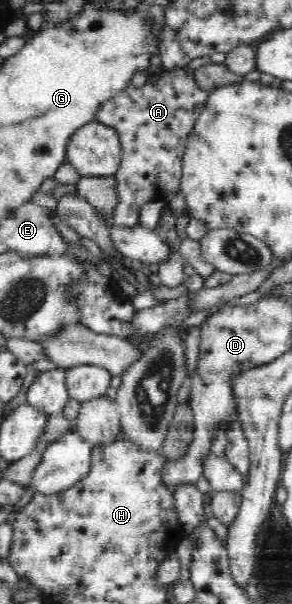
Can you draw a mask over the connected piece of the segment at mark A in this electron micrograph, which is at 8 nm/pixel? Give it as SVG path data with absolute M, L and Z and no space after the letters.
M192 67L170 73L158 70L155 74L162 76L142 87L130 83L98 106L93 115L93 123L113 128L120 139L122 162L115 176L121 198L117 215L111 223L121 227L139 225L140 213L145 205L159 203L182 188L182 161L186 145L210 95L197 85Z

